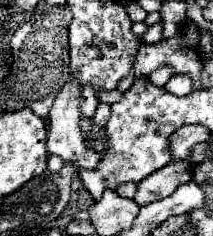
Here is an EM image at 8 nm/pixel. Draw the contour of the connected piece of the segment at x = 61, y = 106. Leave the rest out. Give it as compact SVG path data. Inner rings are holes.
M71 77L55 97L49 111L51 129L47 139L47 151L59 155L63 161L77 161L81 169L93 169L97 167L101 153L81 145L81 133L79 127L75 127L75 123L79 123L81 119L79 99L81 83Z

